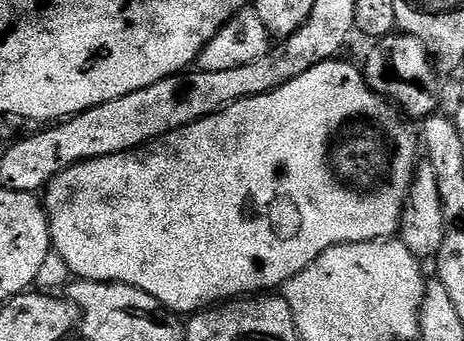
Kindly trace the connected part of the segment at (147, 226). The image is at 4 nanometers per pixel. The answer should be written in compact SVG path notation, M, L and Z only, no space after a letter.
M332 59L321 63L305 71L305 75L297 75L297 79L285 83L285 87L277 87L277 91L241 99L197 123L150 141L141 149L82 161L61 171L45 186L45 208L54 252L65 259L76 278L85 281L112 281L137 287L153 295L153 299L160 301L174 314L194 315L244 295L259 295L264 291L278 290L289 279L293 279L293 275L305 271L309 263L316 261L334 245L394 238L399 231L411 184L415 182L415 171L421 164L421 141L416 130L414 133L407 126L408 118L367 84L362 68L343 60Z

